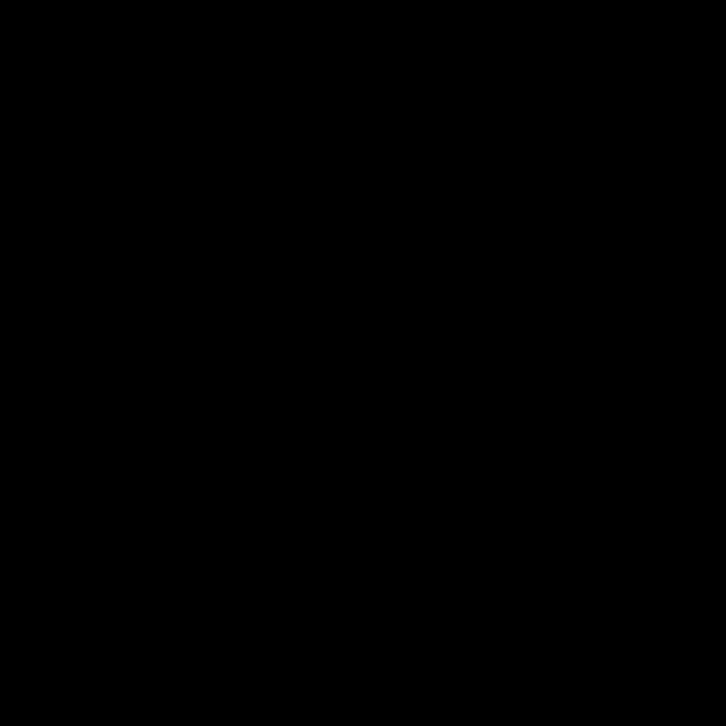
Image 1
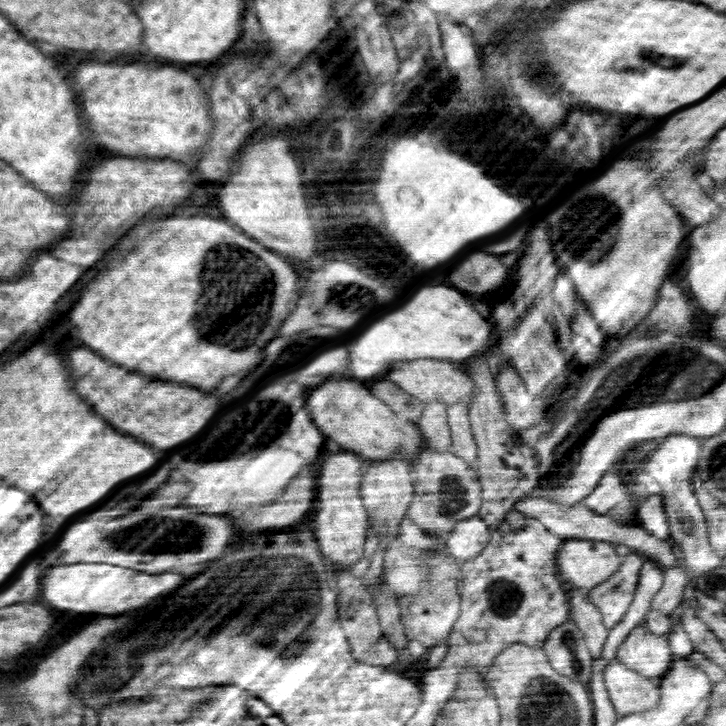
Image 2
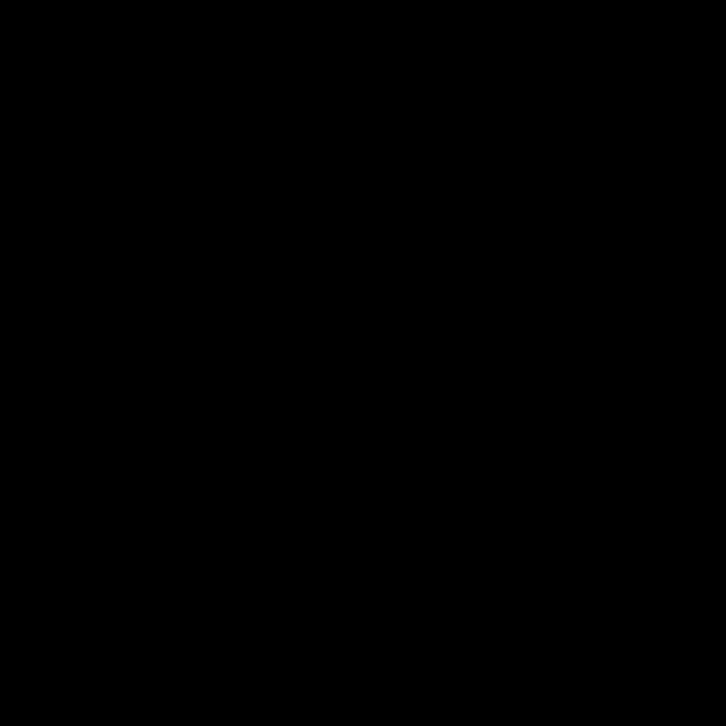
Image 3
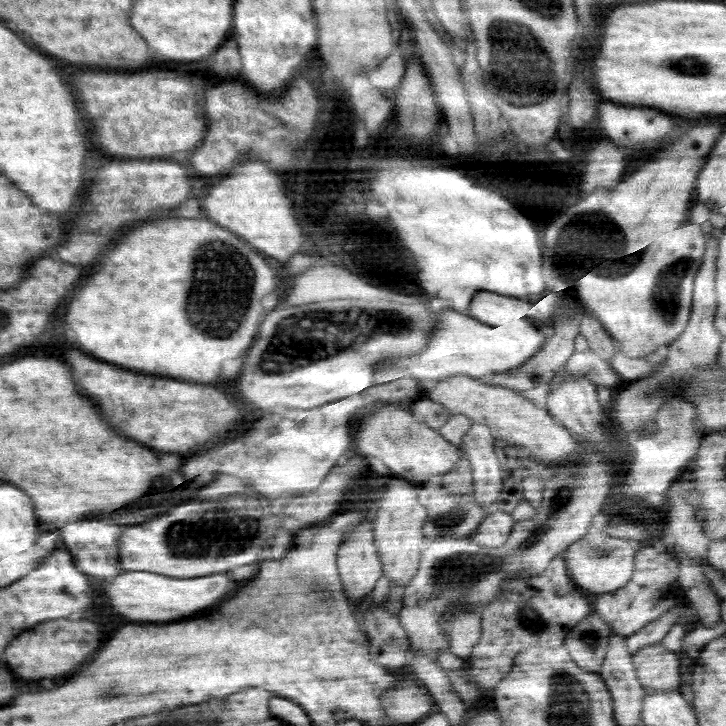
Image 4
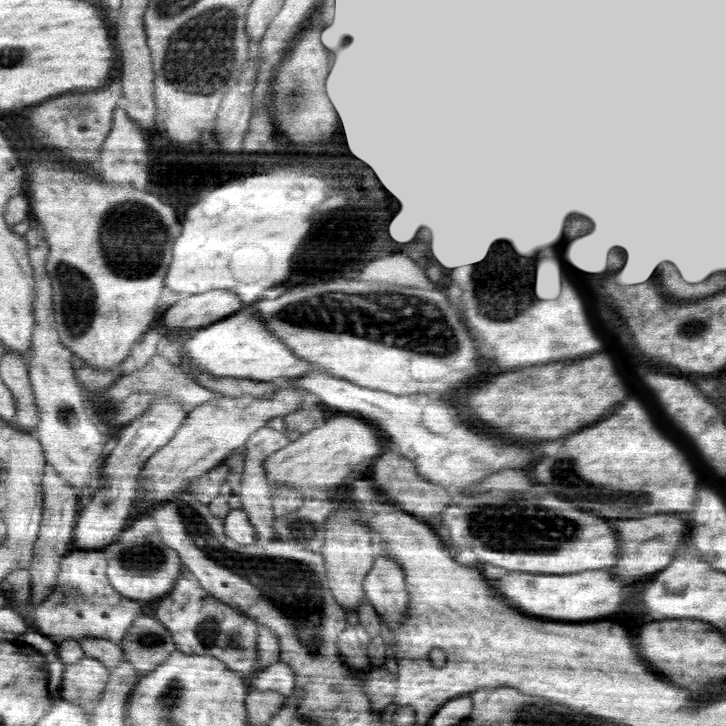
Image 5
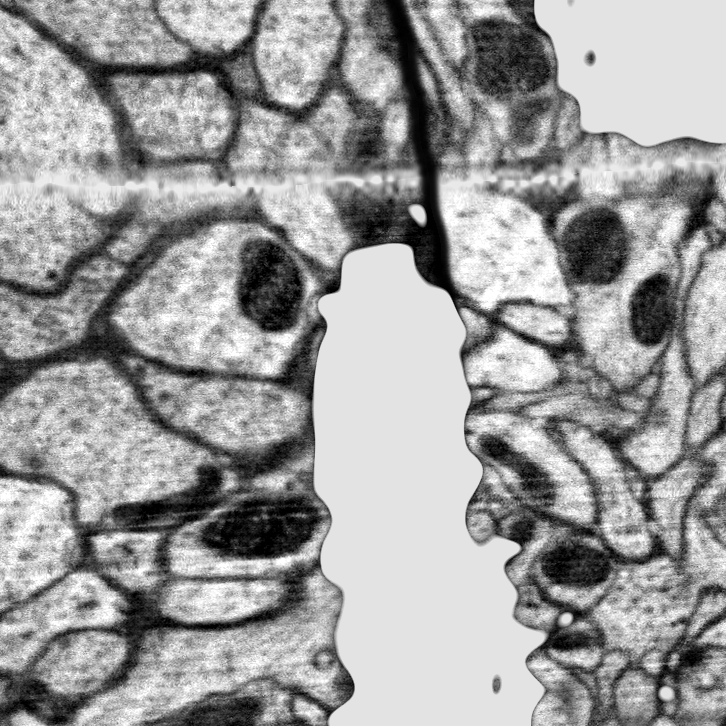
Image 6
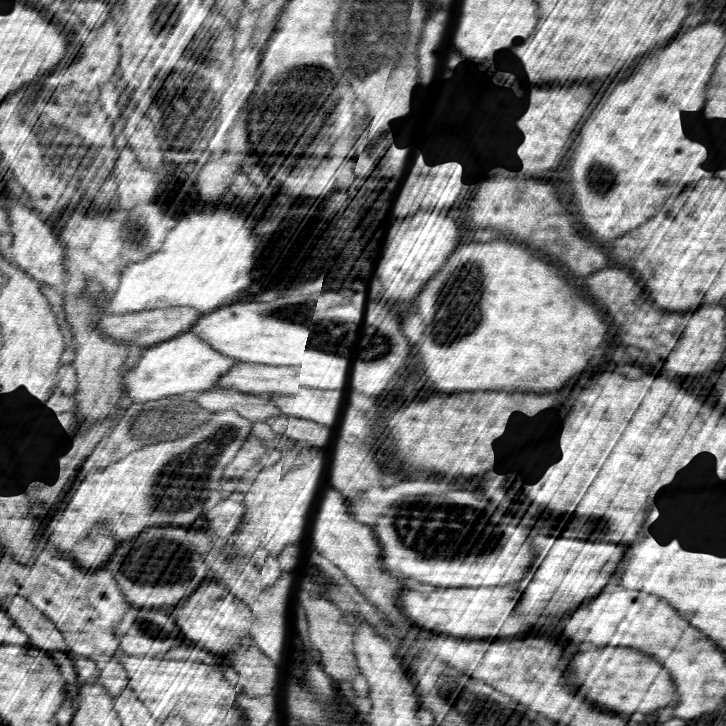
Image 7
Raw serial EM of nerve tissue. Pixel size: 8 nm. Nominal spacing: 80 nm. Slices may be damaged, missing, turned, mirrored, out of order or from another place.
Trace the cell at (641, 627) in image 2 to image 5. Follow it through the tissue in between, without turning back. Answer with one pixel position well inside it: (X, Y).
(83, 681)

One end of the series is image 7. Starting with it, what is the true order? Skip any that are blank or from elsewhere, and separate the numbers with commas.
7, 6, 5, 4, 2

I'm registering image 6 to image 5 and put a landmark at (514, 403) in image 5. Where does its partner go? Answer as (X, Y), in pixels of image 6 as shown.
(254, 411)

